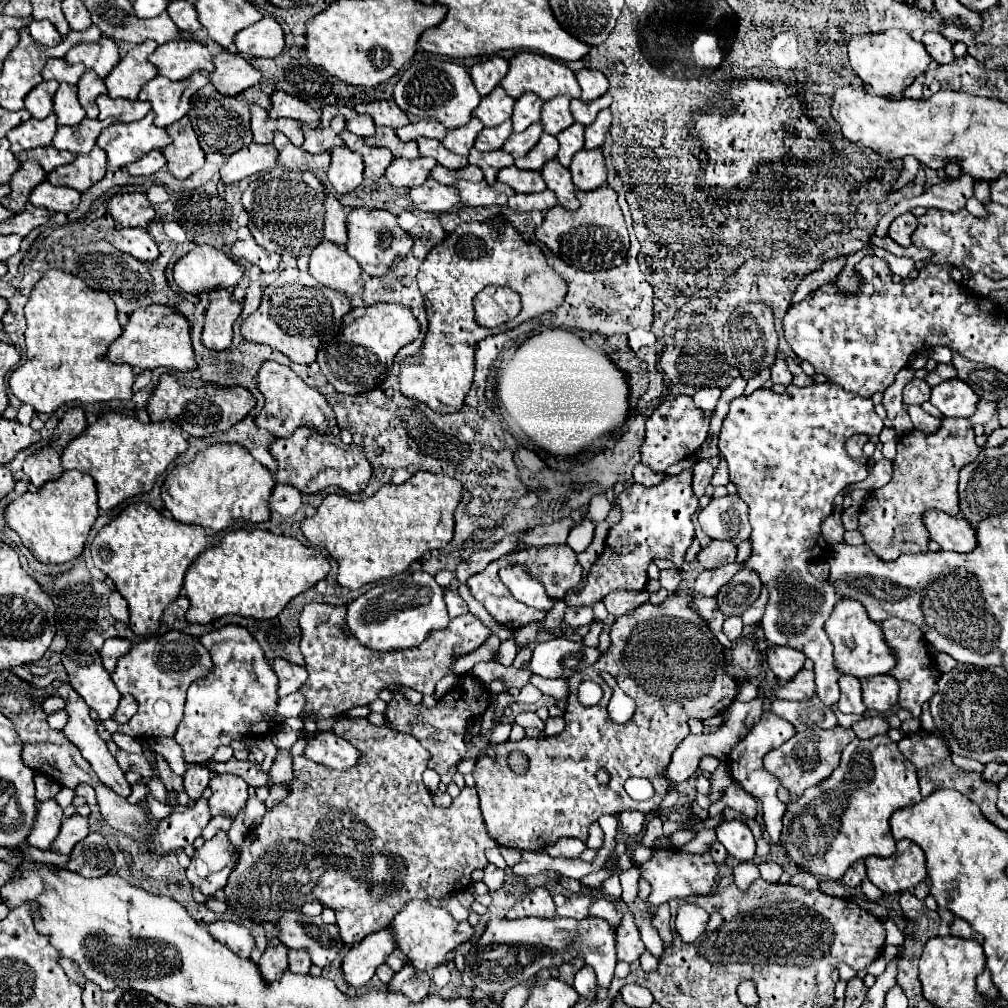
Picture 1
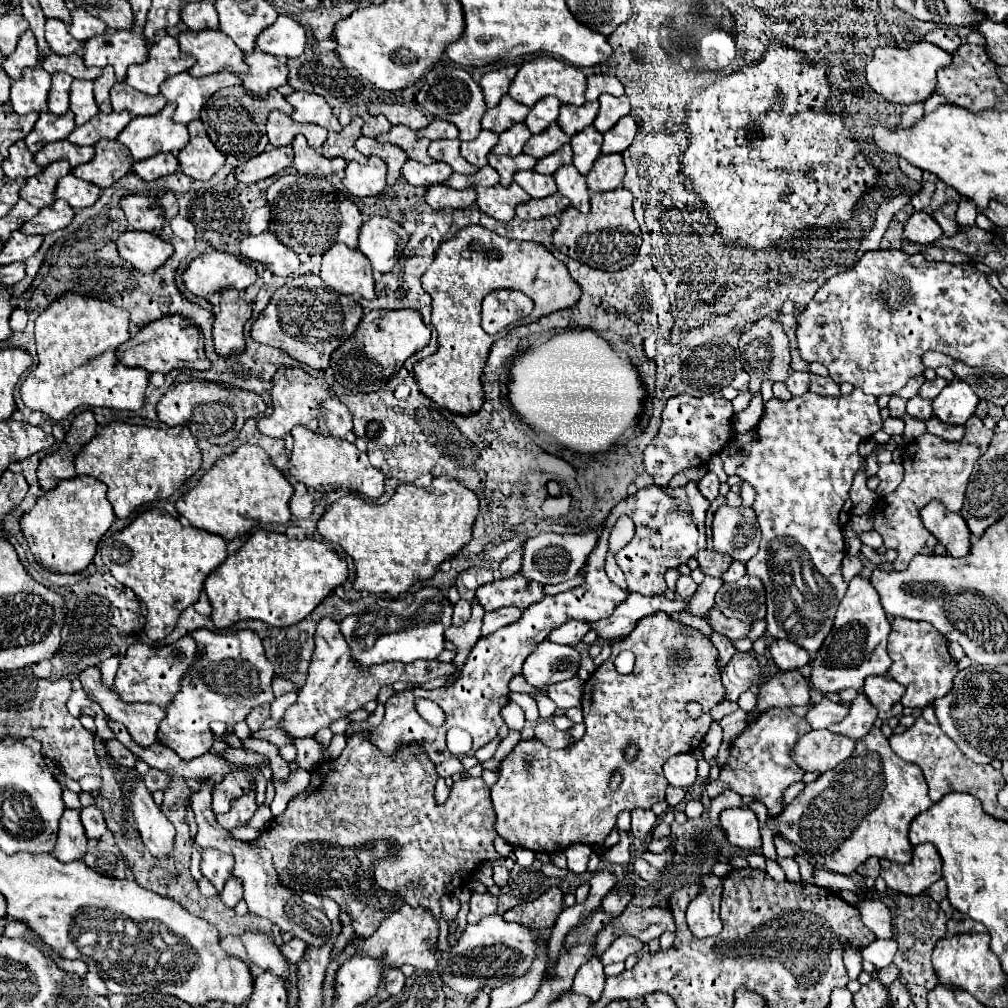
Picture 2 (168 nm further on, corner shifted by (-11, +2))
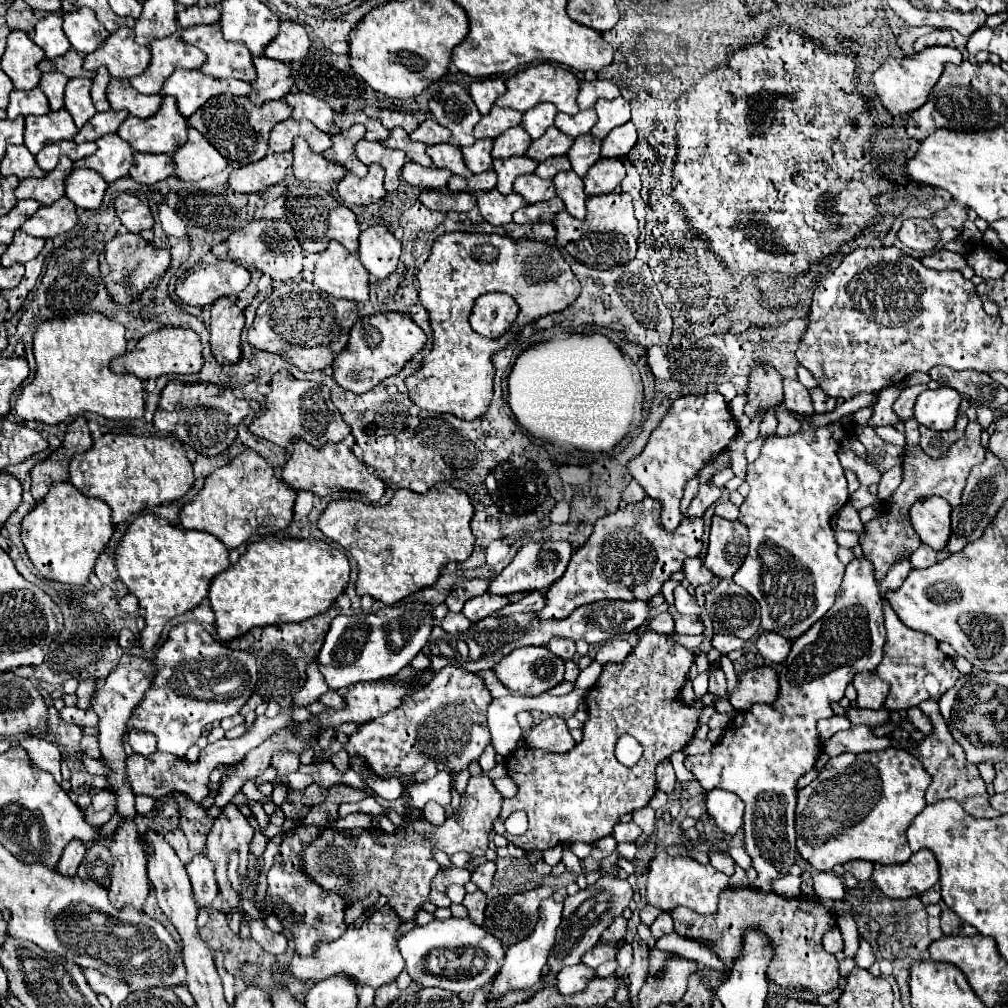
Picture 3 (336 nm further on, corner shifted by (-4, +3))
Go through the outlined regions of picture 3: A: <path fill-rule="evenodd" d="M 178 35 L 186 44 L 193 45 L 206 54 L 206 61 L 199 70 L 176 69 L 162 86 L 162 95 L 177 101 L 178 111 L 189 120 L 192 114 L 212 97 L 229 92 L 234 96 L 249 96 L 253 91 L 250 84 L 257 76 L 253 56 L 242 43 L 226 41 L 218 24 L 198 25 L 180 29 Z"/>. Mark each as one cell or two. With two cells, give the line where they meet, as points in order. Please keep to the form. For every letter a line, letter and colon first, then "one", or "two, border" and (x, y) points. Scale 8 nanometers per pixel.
A: two, border (198, 70), (210, 76), (240, 78), (250, 83)

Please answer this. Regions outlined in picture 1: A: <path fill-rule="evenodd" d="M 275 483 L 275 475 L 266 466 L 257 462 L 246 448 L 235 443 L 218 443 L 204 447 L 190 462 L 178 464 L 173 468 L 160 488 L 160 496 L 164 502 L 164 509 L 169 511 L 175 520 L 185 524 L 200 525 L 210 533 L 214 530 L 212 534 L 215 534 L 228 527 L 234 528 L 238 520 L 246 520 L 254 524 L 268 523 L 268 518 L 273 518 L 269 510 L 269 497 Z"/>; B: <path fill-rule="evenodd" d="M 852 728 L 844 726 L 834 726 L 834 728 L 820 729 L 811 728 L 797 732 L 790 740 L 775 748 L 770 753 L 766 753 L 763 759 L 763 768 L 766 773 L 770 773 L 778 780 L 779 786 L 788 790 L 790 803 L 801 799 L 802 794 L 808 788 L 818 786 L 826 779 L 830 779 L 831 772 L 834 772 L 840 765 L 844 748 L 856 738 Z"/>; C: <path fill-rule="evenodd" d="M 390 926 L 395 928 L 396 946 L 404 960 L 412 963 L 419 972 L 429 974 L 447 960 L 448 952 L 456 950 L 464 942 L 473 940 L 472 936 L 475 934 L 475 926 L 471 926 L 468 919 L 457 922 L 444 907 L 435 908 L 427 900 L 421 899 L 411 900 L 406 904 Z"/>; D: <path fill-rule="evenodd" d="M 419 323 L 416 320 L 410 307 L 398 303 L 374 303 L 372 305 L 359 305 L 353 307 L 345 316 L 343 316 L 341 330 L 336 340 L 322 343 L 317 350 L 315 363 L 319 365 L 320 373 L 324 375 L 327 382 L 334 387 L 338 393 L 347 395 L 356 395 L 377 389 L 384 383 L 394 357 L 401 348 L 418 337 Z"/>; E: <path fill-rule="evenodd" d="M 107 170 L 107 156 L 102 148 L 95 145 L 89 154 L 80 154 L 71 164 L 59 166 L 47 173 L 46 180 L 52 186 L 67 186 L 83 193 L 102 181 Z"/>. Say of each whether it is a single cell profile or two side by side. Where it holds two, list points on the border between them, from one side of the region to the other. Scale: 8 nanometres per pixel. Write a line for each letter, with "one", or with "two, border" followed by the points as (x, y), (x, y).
A: one
B: one
C: one
D: one
E: one

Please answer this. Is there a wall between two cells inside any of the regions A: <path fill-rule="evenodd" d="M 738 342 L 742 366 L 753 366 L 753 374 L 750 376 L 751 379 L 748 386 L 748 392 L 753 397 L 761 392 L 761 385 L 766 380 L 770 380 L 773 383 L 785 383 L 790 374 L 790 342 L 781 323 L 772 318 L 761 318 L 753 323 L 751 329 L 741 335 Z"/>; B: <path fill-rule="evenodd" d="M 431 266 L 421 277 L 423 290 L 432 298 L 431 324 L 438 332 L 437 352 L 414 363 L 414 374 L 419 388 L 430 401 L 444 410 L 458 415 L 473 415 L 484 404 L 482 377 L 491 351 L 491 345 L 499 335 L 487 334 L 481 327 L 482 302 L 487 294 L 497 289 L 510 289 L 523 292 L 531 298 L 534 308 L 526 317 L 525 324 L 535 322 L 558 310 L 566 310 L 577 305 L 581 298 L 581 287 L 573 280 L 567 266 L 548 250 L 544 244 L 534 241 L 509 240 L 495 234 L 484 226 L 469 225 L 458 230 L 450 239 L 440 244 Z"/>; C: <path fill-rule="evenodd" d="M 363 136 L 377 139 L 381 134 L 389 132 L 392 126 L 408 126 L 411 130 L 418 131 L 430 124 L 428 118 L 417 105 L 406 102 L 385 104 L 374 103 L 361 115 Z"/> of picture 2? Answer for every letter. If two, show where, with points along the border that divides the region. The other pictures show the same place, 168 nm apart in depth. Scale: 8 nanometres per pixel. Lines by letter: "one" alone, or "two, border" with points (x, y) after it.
A: one
B: one
C: two, border (366, 111), (373, 115), (381, 114), (392, 125)

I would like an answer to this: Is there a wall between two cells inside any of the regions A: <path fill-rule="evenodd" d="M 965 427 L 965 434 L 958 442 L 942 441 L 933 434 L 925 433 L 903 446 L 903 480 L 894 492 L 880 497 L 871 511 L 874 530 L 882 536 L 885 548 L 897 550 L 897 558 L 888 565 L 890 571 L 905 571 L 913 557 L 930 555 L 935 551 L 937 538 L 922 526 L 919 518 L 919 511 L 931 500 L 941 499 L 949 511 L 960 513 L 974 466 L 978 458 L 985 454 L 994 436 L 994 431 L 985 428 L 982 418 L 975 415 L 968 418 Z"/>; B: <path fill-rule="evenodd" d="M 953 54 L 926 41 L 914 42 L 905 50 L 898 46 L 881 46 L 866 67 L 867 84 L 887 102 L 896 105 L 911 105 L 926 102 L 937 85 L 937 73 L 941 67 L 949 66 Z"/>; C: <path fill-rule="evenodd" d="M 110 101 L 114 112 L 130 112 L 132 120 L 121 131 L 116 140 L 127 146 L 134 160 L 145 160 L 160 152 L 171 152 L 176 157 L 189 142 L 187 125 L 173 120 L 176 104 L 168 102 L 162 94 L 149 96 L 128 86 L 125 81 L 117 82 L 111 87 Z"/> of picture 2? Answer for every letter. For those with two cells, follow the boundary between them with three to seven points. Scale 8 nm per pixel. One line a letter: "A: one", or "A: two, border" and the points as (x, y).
A: one
B: one
C: two, border (168, 103), (152, 115), (132, 117)

